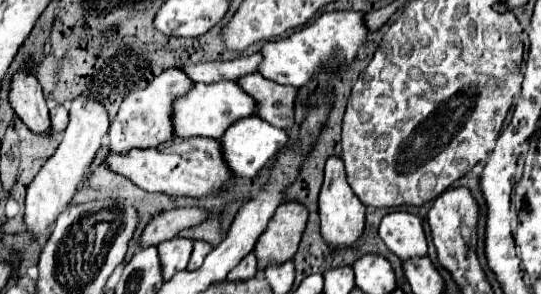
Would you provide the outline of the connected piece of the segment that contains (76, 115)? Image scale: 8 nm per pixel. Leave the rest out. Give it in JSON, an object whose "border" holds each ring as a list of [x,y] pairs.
{"border":[[[79,95],[71,101],[69,109],[69,125],[63,133],[63,141],[59,143],[53,157],[47,159],[47,163],[41,167],[41,171],[35,175],[35,179],[27,187],[27,201],[25,201],[25,223],[27,229],[39,239],[45,241],[51,235],[49,225],[57,219],[57,215],[69,207],[69,201],[73,199],[77,191],[77,183],[85,179],[85,167],[91,165],[95,159],[95,153],[101,147],[101,139],[107,135],[109,129],[109,115],[103,103],[99,103],[95,97]]]}

